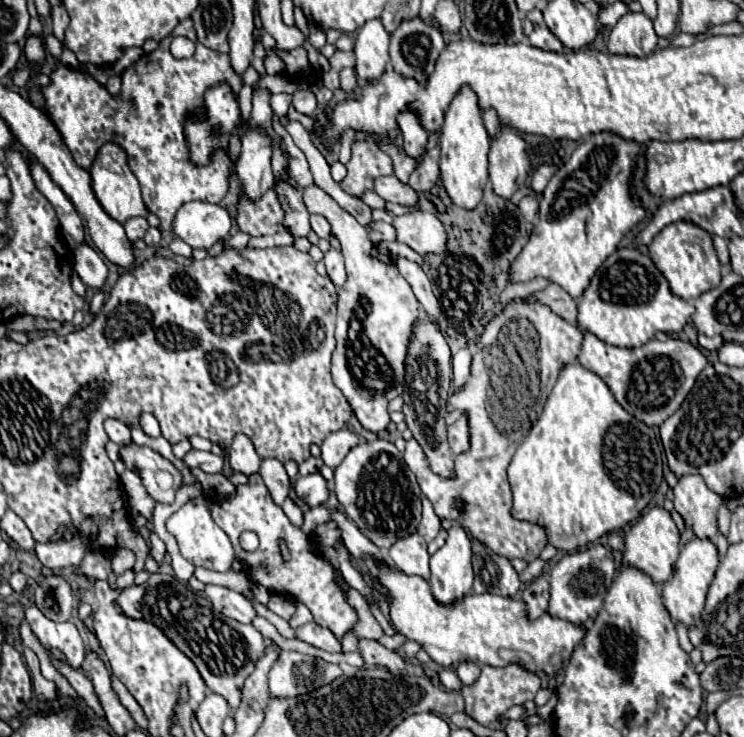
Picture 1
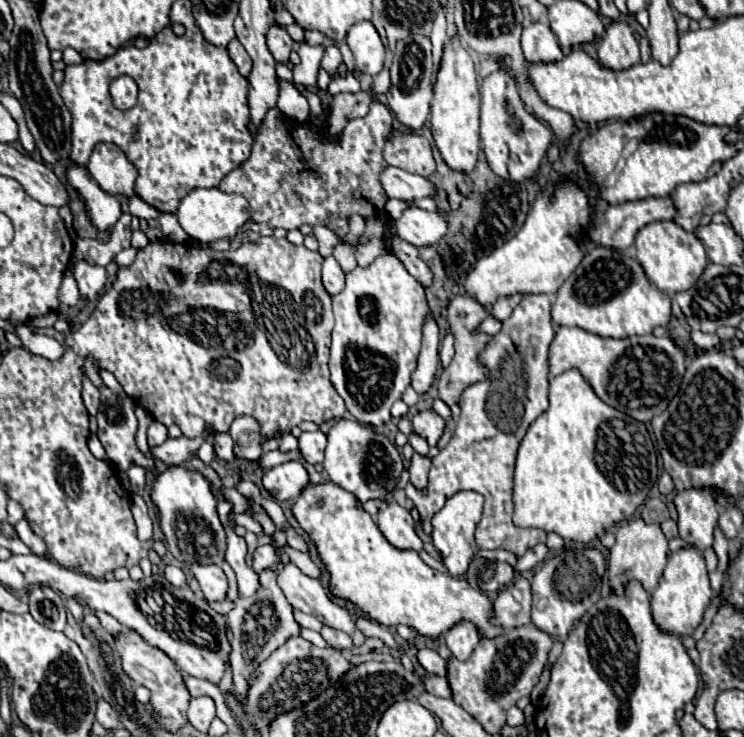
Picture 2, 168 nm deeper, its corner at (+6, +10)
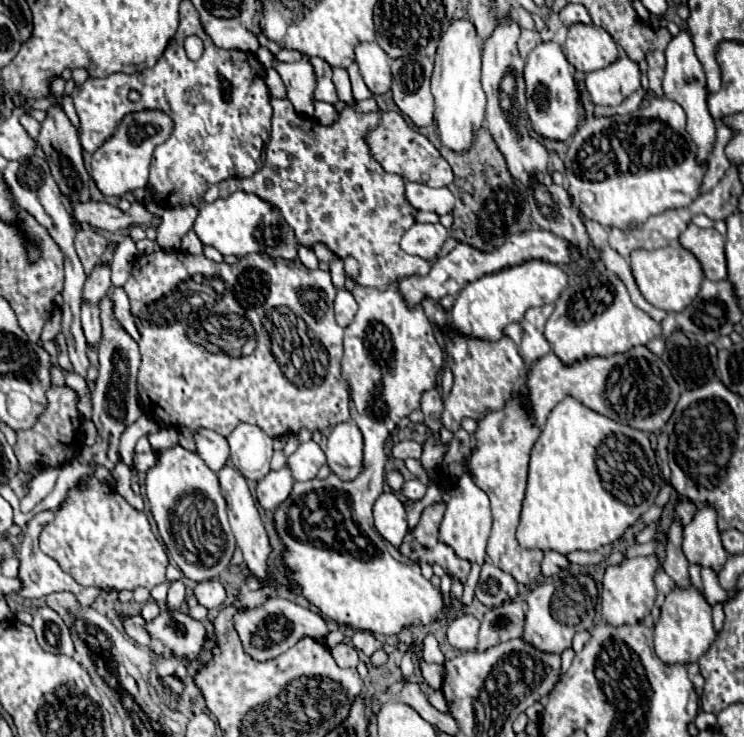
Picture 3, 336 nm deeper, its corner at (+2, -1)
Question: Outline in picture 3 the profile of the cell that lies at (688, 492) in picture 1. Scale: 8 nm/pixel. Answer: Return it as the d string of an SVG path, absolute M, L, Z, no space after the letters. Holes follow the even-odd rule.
M711 506L699 510L693 522L683 528L683 552L689 564L699 564L701 568L707 566L715 572L725 566L727 552L721 544L717 514Z

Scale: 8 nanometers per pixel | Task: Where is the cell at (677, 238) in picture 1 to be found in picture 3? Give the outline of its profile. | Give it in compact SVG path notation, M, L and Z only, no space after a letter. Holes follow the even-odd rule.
M679 244L667 246L667 248L657 248L657 250L635 250L631 252L631 272L635 276L637 288L643 294L643 298L653 304L655 308L667 310L667 312L681 312L695 300L703 276L703 268L691 252L681 248Z

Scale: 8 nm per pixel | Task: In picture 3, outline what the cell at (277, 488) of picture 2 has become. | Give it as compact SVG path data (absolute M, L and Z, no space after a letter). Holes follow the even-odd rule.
M281 468L277 472L269 472L259 480L257 484L257 500L265 510L275 510L289 494L293 488L293 476L289 468Z

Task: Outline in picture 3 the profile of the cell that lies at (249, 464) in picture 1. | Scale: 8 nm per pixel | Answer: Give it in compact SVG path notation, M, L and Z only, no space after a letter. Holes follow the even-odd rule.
M199 428L193 432L193 440L195 440L197 454L213 472L219 472L227 464L229 444L221 434L207 428Z

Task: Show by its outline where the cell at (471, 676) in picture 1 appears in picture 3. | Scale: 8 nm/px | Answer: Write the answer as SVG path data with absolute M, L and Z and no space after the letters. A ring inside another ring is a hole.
M471 614L457 616L447 630L449 644L461 652L471 652L477 646L477 632L479 632L479 620Z

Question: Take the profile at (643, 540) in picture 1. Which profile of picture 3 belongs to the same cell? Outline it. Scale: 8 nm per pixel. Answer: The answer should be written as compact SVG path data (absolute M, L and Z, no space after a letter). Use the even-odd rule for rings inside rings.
M655 554L651 556L637 556L631 560L623 560L619 566L609 566L603 574L601 584L601 614L607 624L623 626L623 624L637 624L645 620L655 604L655 584L653 576L659 568L659 560Z

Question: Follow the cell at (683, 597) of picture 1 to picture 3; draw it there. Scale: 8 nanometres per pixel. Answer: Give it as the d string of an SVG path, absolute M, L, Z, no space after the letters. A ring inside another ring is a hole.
M675 588L671 594L667 594L663 606L661 606L661 618L655 624L653 638L655 638L655 654L665 664L691 664L697 662L703 652L713 644L715 630L711 622L711 606L707 604L705 596L695 588Z

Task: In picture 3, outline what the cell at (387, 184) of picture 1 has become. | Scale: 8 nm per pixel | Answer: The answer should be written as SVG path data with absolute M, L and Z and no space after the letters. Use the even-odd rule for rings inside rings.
M407 182L405 184L405 196L417 210L435 212L439 216L449 214L455 204L455 196L449 188L431 188L427 184Z

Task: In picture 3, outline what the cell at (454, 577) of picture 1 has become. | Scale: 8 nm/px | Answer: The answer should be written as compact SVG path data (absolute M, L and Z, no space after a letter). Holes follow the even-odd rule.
M465 474L457 480L455 488L449 492L449 502L445 510L445 518L439 528L439 540L453 546L457 556L483 564L485 562L485 546L487 538L491 532L491 508L489 508L489 498L487 494Z

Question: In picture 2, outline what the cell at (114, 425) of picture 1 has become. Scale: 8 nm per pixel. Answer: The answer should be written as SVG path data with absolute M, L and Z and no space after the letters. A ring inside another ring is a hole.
M83 375L83 403L85 403L85 407L87 407L87 411L89 411L89 415L91 417L95 417L95 413L101 409L101 393L99 393L99 389L89 381L89 377L87 375Z

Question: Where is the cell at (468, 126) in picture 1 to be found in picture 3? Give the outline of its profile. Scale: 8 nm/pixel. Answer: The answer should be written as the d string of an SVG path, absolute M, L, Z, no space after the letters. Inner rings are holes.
M455 18L435 52L435 70L431 76L435 122L441 142L455 152L463 152L473 144L473 138L485 120L485 92L481 88L481 42L483 40L477 36L469 18Z

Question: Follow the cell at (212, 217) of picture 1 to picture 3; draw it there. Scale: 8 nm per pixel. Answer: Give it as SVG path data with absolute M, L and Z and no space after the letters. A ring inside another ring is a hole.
M233 192L227 198L219 198L211 204L203 204L201 212L193 224L193 230L197 232L199 240L203 244L209 244L217 248L223 256L245 256L251 252L267 254L271 258L283 258L283 260L297 260L297 246L299 240L295 240L295 232L291 232L291 226L279 216L279 210L273 204L267 204L267 200L247 194L247 192Z

